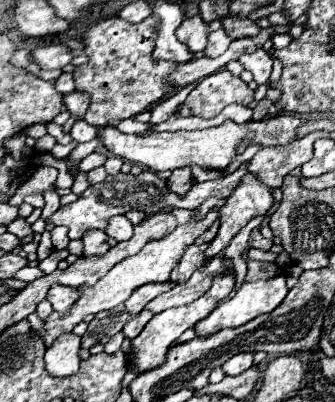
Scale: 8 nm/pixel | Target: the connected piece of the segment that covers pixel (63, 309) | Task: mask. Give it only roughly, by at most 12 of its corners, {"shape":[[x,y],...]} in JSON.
{"shape":[[54,284],[46,296],[52,308],[68,314],[78,288]]}

